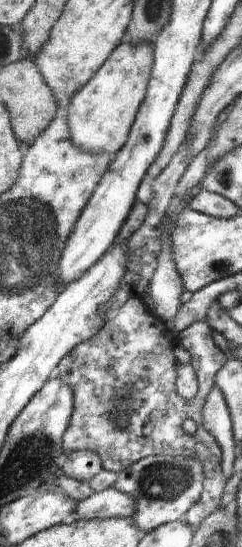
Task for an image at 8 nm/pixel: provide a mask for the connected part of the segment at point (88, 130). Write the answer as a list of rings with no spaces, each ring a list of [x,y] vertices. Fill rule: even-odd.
[[[121,42],[102,63],[101,70],[93,76],[93,79],[76,91],[64,115],[70,128],[70,141],[80,151],[115,155],[126,143],[150,80],[154,61],[152,51],[151,43],[132,45]]]

